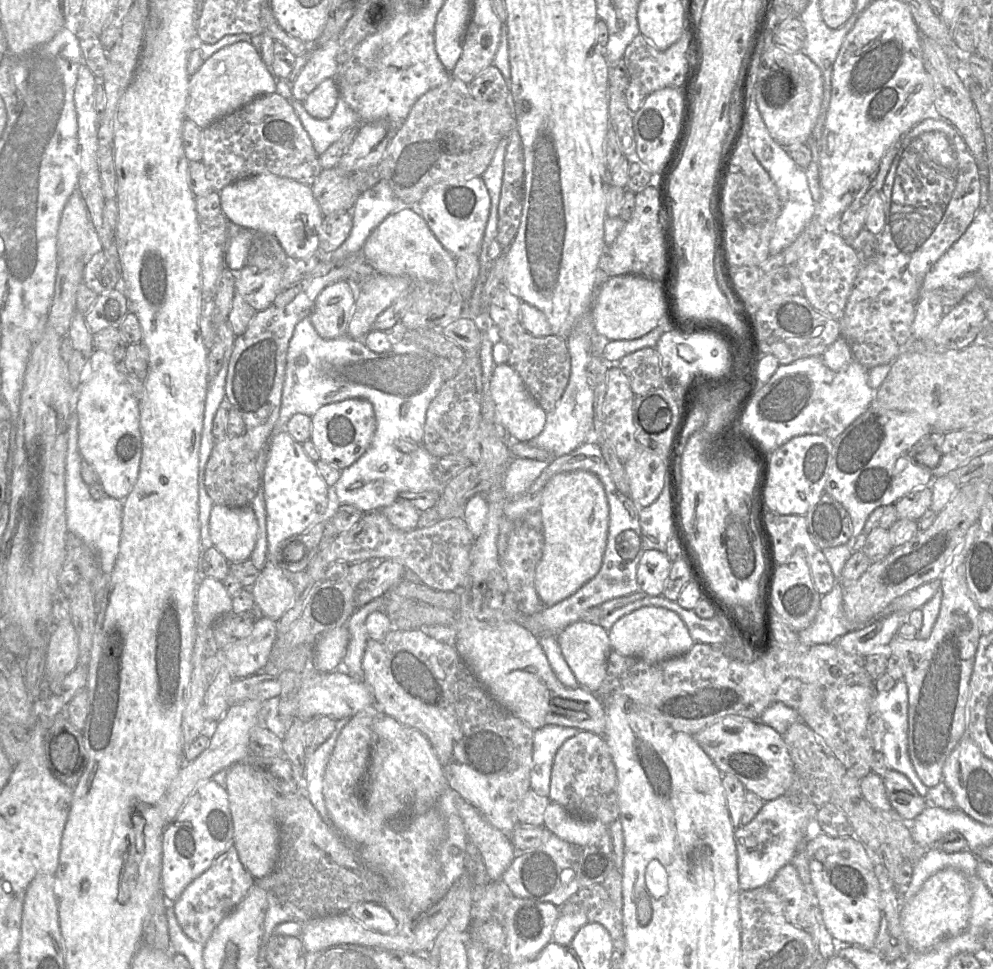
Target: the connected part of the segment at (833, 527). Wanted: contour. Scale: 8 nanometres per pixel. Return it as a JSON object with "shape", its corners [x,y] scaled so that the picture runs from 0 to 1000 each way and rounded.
{"shape":[[[830,508],[811,530],[817,557],[827,567],[852,562],[857,555],[857,534],[851,523]]]}

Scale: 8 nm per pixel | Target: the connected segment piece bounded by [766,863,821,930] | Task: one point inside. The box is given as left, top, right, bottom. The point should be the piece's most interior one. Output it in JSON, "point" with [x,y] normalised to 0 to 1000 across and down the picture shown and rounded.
{"point":[804,939]}

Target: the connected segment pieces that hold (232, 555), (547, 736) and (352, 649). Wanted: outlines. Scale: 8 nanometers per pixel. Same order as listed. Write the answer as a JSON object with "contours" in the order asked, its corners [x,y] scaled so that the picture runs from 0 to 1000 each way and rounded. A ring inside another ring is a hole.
{"contours":[[[[216,520],[210,537],[213,559],[231,581],[252,577],[260,552],[260,539],[254,523],[228,523]]],[[[561,748],[538,753],[534,814],[540,819],[553,822],[558,781],[566,768],[582,755],[581,751]]],[[[383,616],[361,626],[350,640],[348,647],[351,651],[351,663],[344,682],[344,690],[352,697],[366,701],[366,677],[373,659],[369,650],[369,639],[373,633],[387,628],[388,616]]]]}

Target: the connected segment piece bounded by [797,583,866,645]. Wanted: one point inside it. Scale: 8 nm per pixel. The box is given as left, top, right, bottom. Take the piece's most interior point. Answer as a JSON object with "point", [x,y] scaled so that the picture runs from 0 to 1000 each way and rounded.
{"point":[836,643]}

